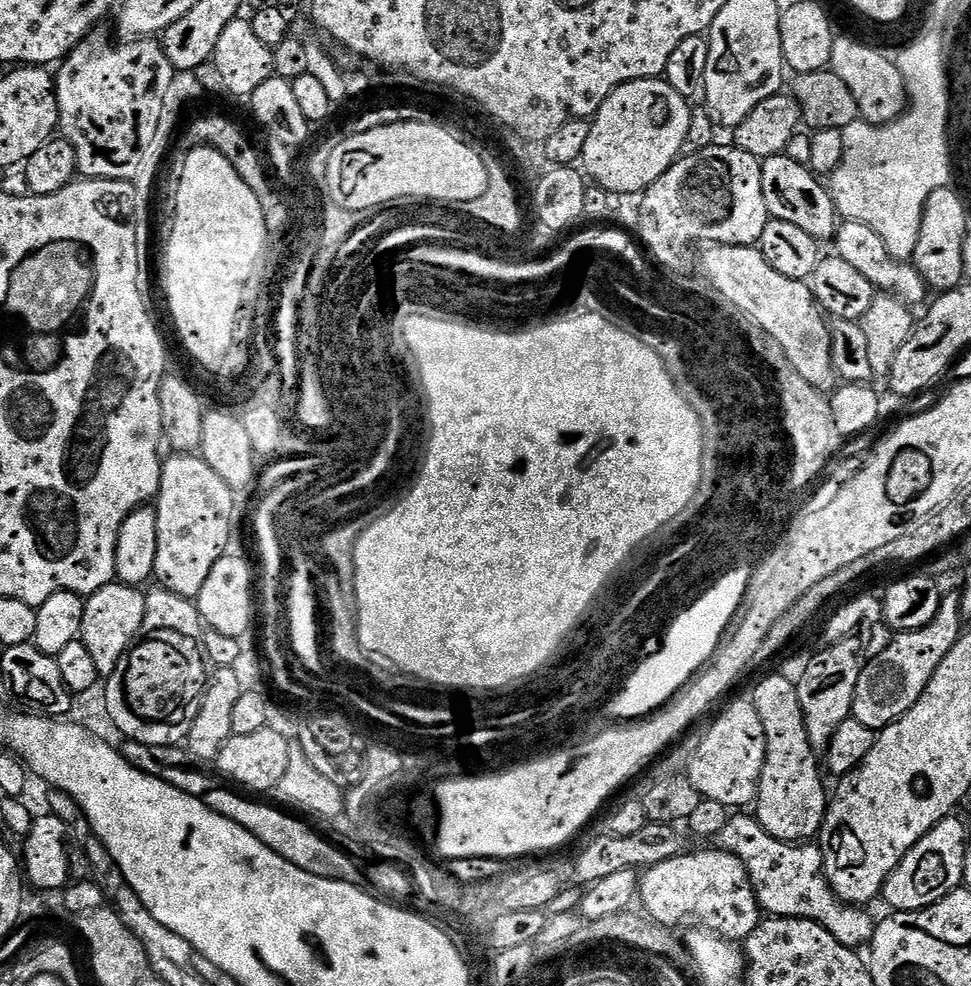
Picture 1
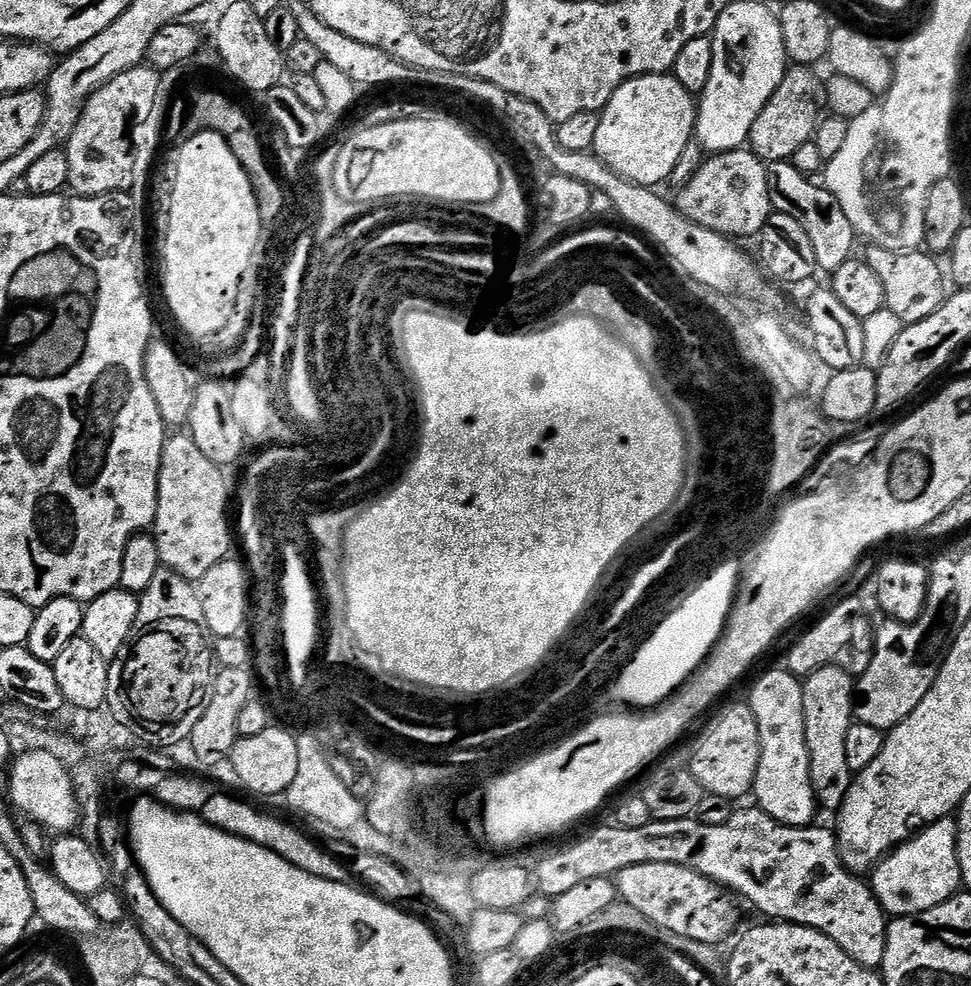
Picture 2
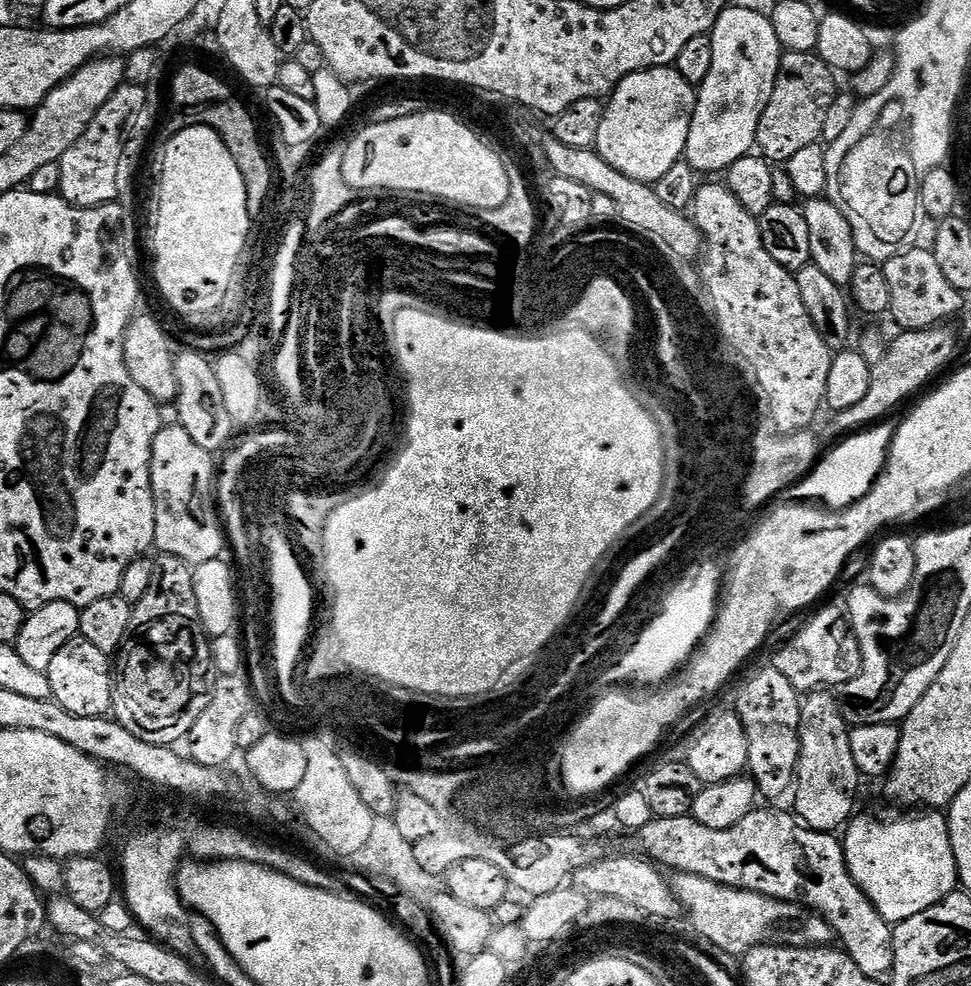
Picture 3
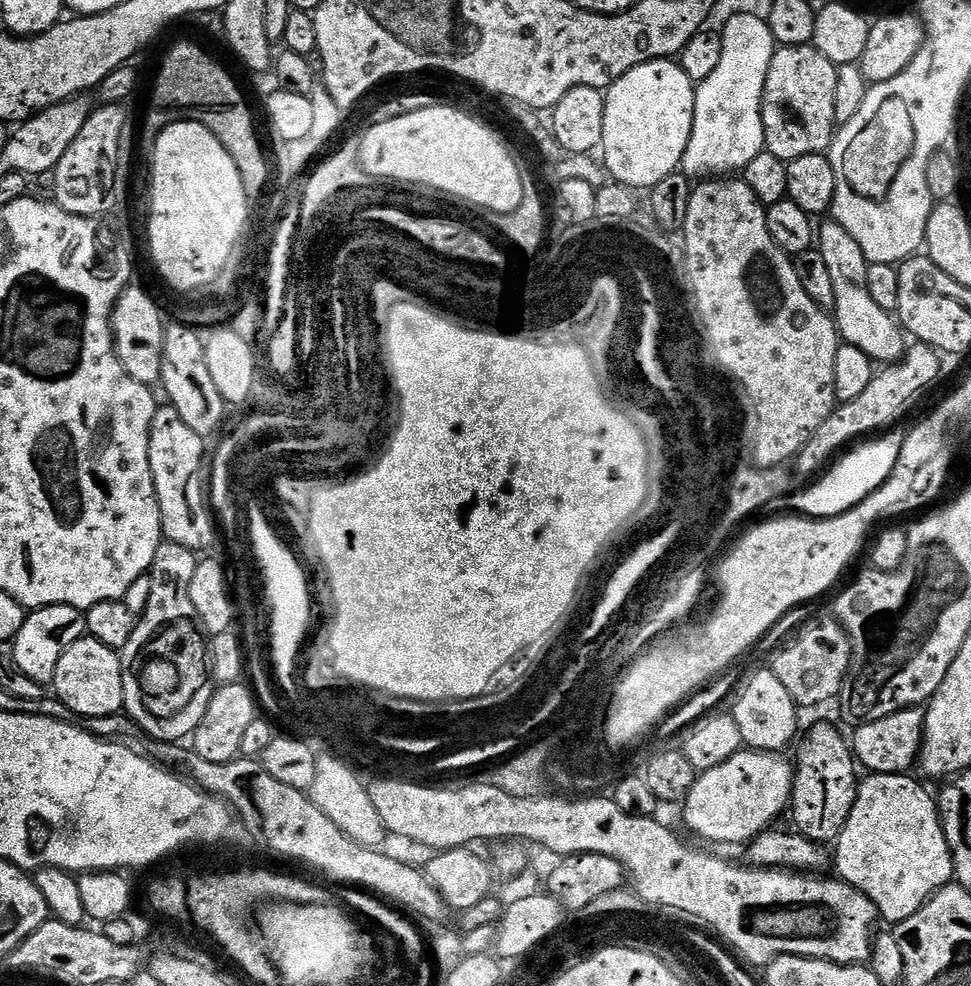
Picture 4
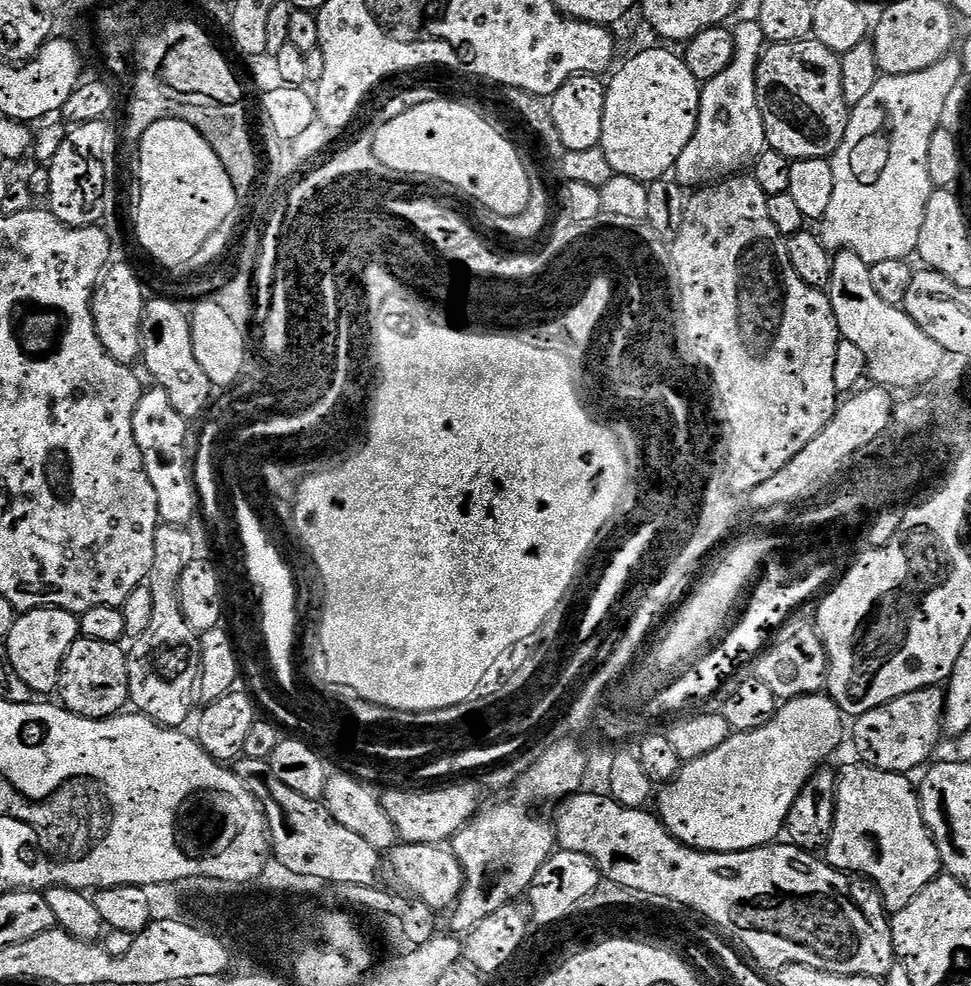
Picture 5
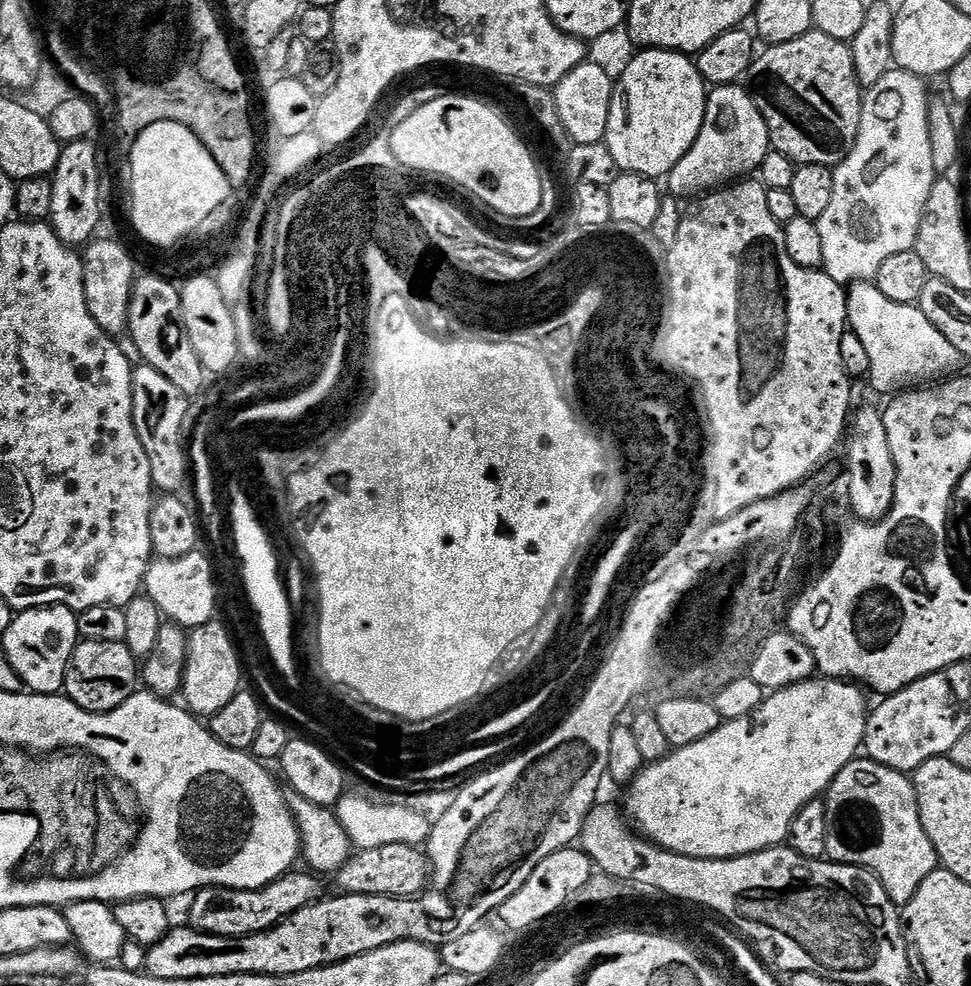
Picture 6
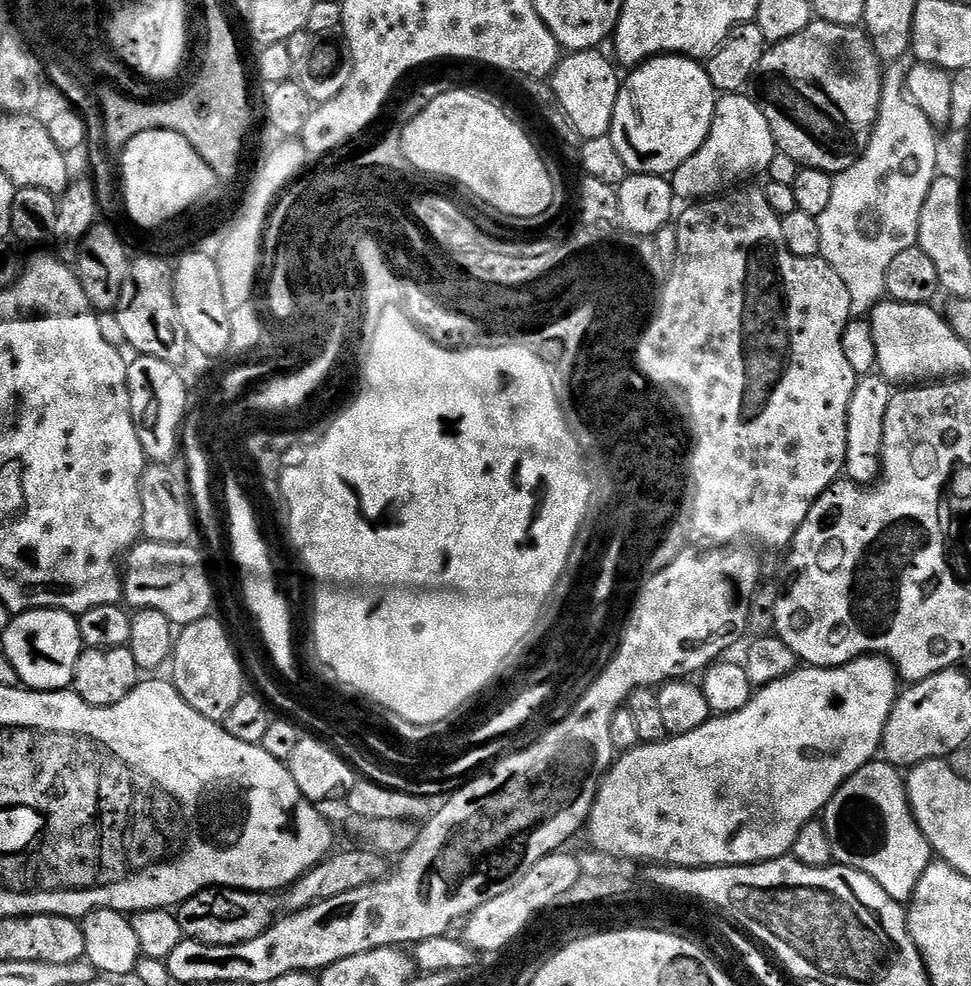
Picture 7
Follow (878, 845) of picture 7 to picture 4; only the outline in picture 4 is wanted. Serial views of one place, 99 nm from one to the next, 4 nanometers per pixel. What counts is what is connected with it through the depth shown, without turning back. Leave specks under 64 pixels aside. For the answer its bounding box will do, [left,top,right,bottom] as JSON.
[834,774,954,926]

